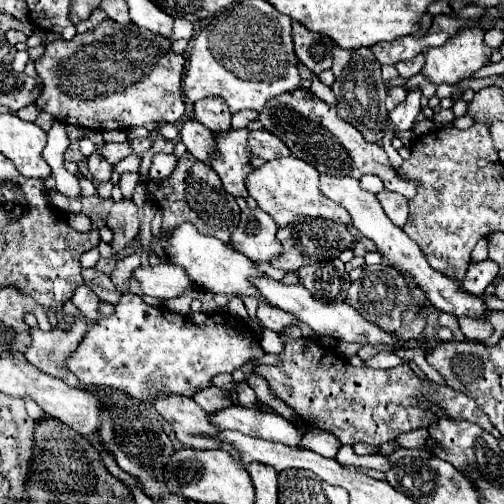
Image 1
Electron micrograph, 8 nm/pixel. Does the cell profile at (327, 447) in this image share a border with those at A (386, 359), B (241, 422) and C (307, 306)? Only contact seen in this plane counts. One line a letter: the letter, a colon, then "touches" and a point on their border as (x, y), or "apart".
A: apart
B: touches (302, 439)
C: apart

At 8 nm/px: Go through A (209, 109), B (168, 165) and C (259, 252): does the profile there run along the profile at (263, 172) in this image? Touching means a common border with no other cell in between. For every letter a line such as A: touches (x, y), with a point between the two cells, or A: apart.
A: apart
B: apart
C: touches (269, 215)

